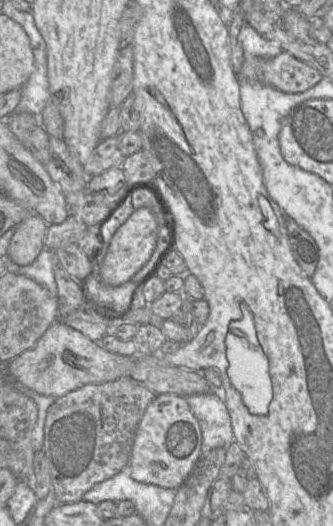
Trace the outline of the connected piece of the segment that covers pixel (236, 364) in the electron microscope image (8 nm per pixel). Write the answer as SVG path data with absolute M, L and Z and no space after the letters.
M245 303L240 304L242 318L231 321L225 338L228 360L227 374L232 386L240 393L243 402L253 415L266 415L272 399L272 382L267 356L257 338L253 315Z

